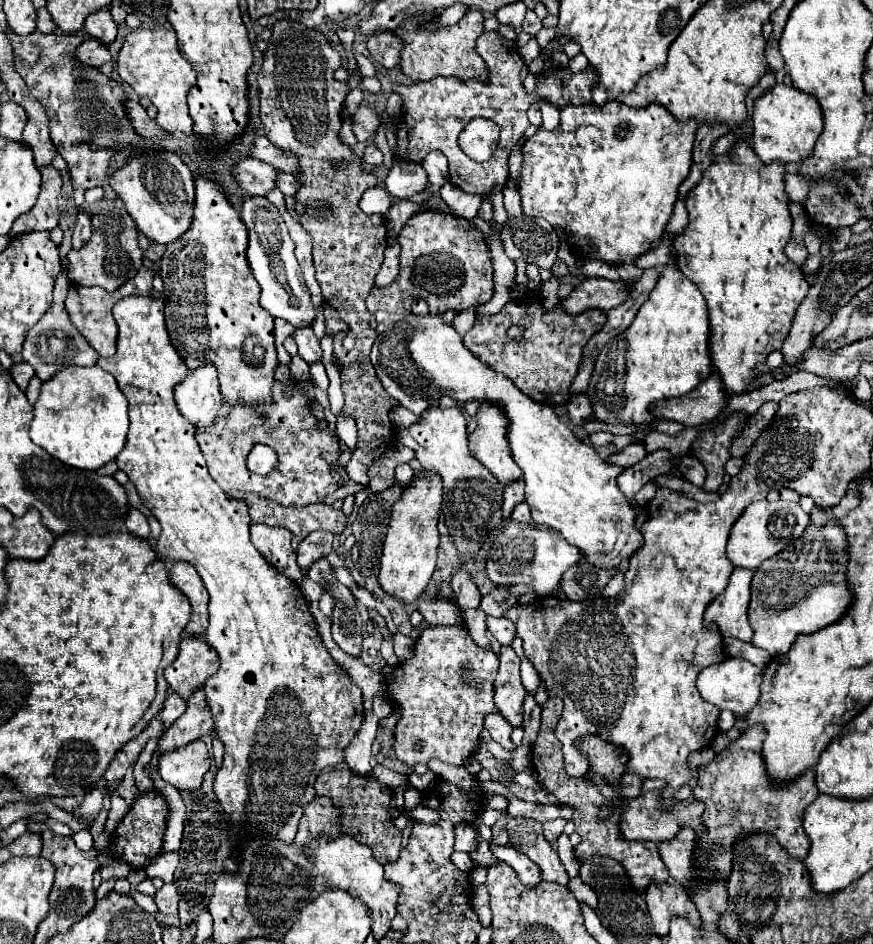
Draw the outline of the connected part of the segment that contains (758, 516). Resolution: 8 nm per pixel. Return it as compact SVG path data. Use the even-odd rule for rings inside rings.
M758 501L748 505L748 509L738 517L738 521L730 529L730 539L728 539L728 549L726 555L736 567L746 567L746 569L758 569L762 561L768 557L774 557L774 553L780 553L790 545L790 541L802 537L806 531L806 525L810 523L808 513L802 511L800 503L792 501Z

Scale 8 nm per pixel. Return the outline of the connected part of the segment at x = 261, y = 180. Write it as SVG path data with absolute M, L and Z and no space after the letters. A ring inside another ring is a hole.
M246 157L246 159L242 159L234 165L232 177L244 193L248 193L248 195L266 195L270 189L274 189L276 171L268 163Z

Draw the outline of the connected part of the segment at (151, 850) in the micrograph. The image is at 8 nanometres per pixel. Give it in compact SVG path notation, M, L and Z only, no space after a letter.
M140 793L138 799L134 801L132 809L126 813L126 817L120 821L120 825L116 827L116 835L110 837L110 849L116 857L126 859L132 867L136 869L144 869L150 865L150 861L162 851L162 837L164 837L164 829L166 829L166 801L160 793Z

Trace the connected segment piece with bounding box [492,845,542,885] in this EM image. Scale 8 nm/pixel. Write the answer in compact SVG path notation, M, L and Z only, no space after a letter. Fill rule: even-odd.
M496 845L496 847L492 847L492 851L494 851L494 855L496 855L498 861L508 863L518 873L518 877L522 879L524 885L538 885L538 883L542 883L540 867L534 861L530 861L526 855L518 853L510 845L504 845L504 847Z

